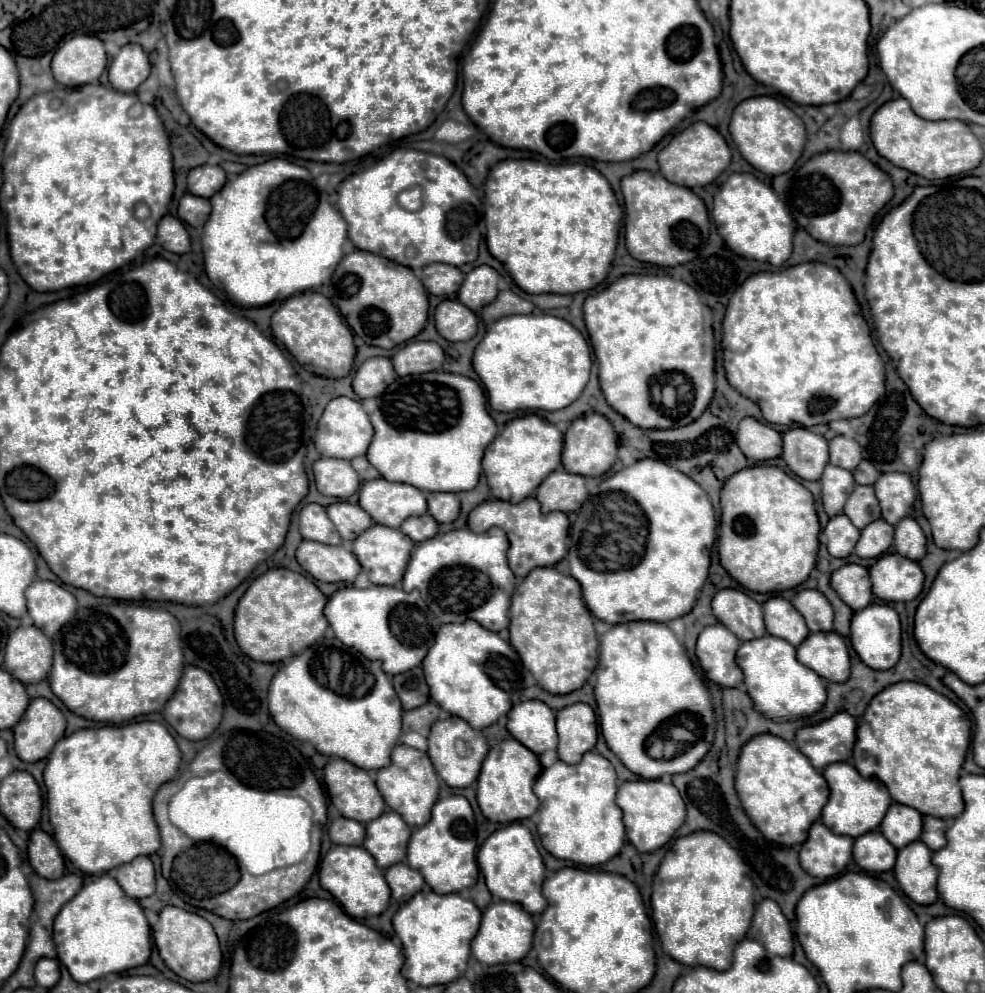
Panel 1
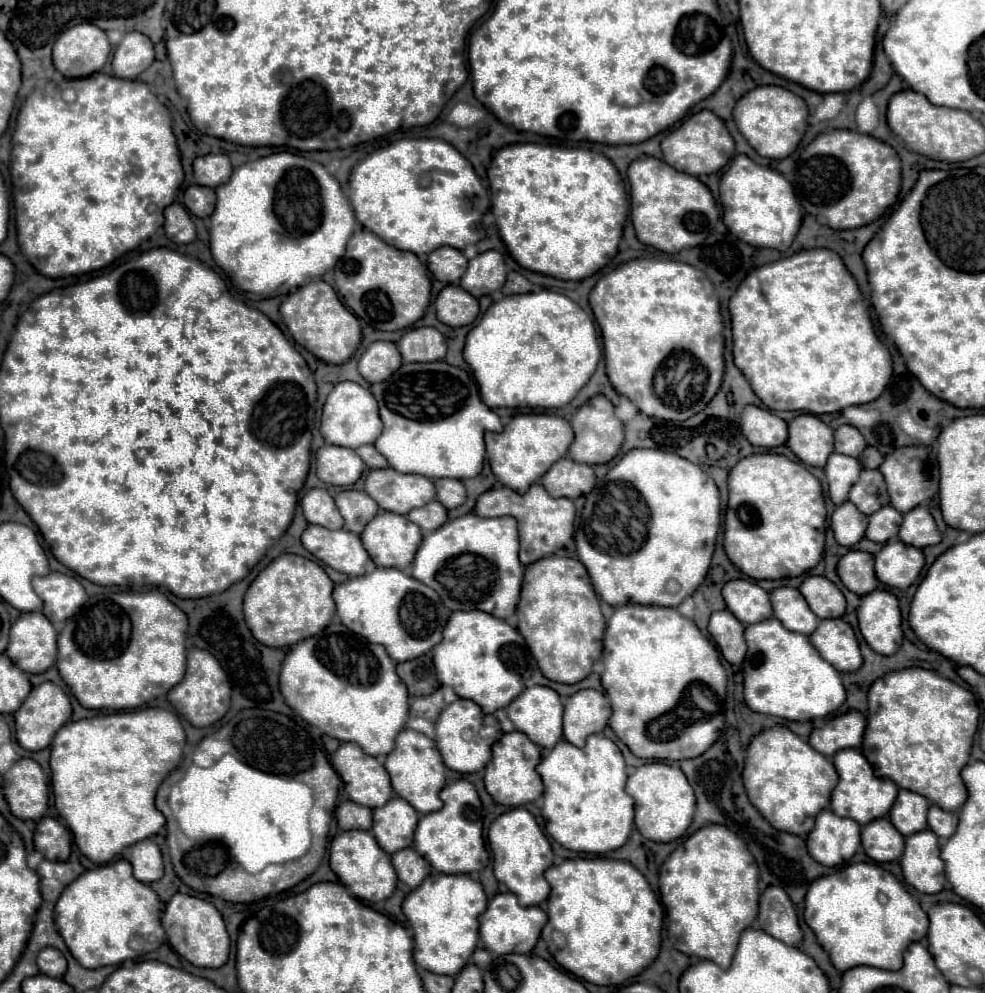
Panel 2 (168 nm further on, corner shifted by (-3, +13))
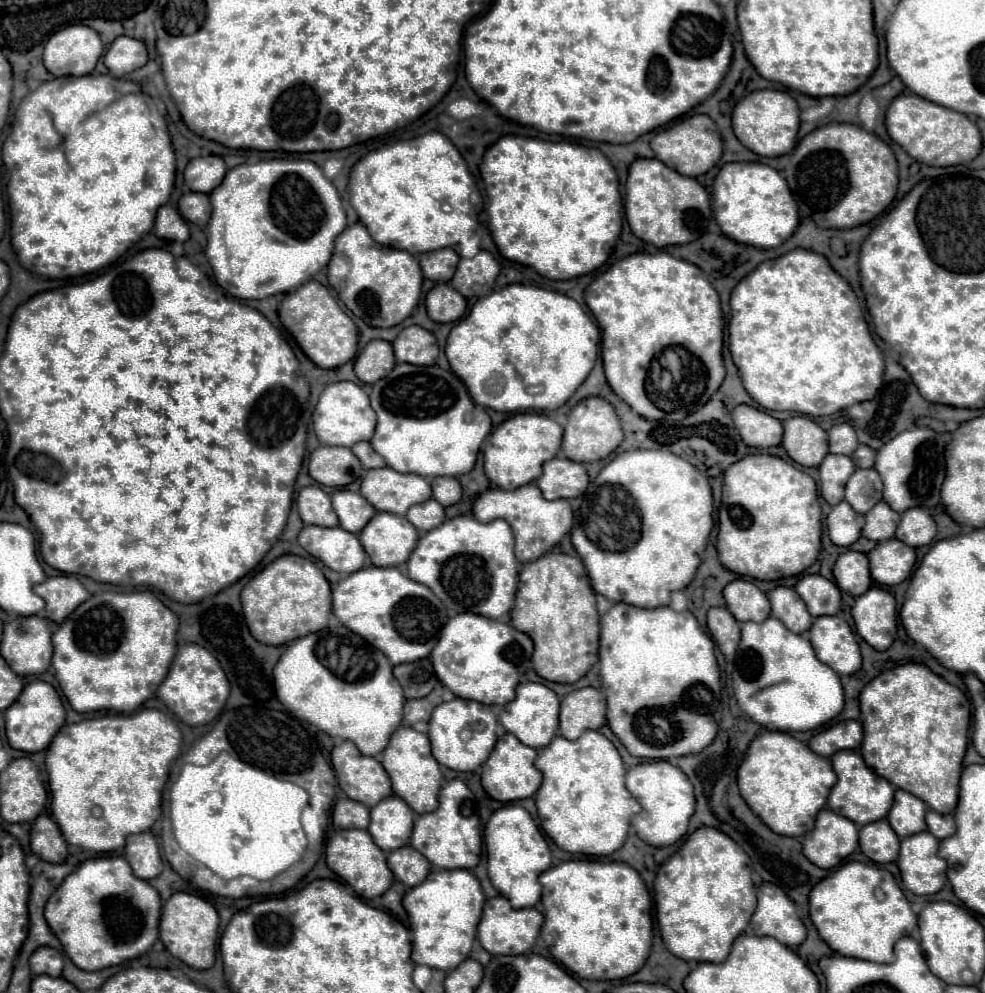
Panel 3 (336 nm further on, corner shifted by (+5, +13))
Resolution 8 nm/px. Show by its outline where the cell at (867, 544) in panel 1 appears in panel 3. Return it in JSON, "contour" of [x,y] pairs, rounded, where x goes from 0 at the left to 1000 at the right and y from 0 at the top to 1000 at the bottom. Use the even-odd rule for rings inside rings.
{"contour":[[[898,505],[890,507],[880,519],[878,519],[878,531],[876,531],[876,541],[886,543],[886,545],[896,545],[905,543],[909,539],[911,527],[915,525],[915,519],[907,515]]]}

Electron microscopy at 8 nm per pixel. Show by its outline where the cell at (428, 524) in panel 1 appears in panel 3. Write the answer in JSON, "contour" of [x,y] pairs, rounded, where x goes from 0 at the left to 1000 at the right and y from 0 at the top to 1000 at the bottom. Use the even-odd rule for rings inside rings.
{"contour":[[[442,503],[419,509],[411,519],[425,535],[438,535],[452,525],[452,513]]]}

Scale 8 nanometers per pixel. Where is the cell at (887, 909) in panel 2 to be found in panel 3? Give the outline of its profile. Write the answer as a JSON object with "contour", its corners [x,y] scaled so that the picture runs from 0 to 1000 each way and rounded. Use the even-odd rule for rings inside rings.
{"contour":[[[862,867],[834,885],[821,901],[821,913],[825,932],[848,960],[888,970],[905,970],[909,966],[909,948],[925,942],[931,932],[931,923],[917,897],[913,901],[909,883],[903,877],[872,867]]]}

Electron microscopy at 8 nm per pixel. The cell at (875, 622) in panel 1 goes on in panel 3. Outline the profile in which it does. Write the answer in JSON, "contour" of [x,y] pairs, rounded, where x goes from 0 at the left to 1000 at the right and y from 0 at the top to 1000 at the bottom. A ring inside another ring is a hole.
{"contour":[[[884,591],[878,599],[868,603],[864,613],[870,637],[888,654],[898,656],[911,637],[911,613],[909,601],[894,593]]]}

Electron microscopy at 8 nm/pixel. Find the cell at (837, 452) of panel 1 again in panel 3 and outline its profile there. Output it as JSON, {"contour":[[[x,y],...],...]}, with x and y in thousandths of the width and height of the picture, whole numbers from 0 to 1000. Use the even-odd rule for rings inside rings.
{"contour":[[[862,426],[846,428],[842,434],[842,454],[854,456],[854,458],[866,458],[872,444],[868,438],[868,432]]]}

